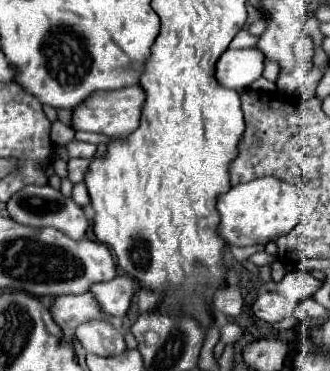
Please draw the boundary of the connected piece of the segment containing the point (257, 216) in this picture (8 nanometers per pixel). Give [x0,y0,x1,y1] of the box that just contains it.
[216,176,298,246]

